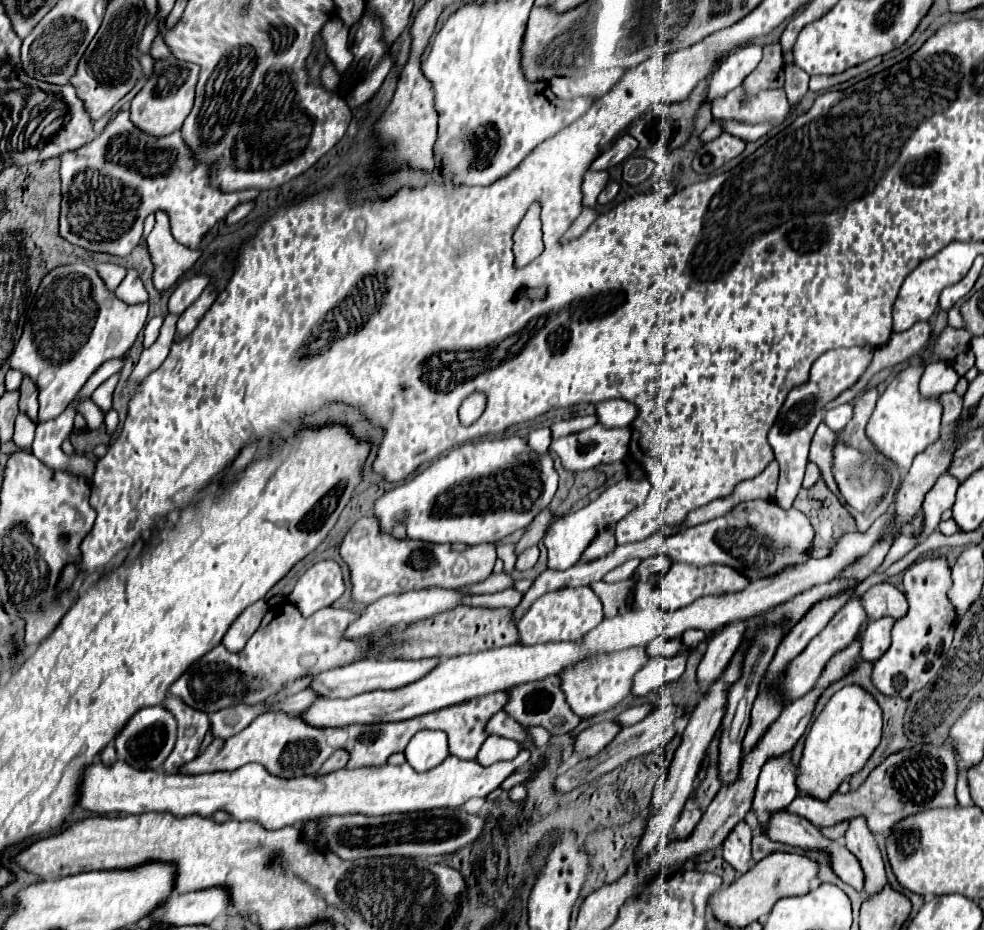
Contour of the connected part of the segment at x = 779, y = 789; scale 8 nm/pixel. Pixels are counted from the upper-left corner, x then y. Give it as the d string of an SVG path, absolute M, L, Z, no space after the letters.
M790 752L786 756L768 760L760 772L756 796L750 810L758 824L754 828L754 834L764 834L770 816L786 810L788 804L798 796L796 774L786 770L788 764L790 764Z

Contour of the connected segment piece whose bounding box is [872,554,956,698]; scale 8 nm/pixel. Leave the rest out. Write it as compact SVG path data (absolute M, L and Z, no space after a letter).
M930 554L926 560L920 560L906 570L904 588L910 610L904 618L896 620L892 630L892 646L880 660L876 660L872 670L872 684L884 696L910 698L942 668L956 626L956 612L946 596L950 586L952 578L944 556Z

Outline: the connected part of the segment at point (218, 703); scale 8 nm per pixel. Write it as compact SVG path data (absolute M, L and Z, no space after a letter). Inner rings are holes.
M284 602L276 608L270 608L258 626L258 630L252 634L248 644L232 654L222 644L218 644L214 650L204 654L200 660L196 660L172 686L170 694L182 698L188 706L202 710L206 714L218 712L232 704L258 704L274 696L284 684L294 682L300 676L312 674L318 676L320 672L336 666L344 666L356 658L364 658L364 650L370 650L364 646L366 640L348 642L342 640L342 634L346 626L358 618L358 612L352 610L338 610L338 608L322 608L320 612L312 614L310 618L304 618L296 606ZM308 658L314 658L314 666L302 666L302 660L308 662Z

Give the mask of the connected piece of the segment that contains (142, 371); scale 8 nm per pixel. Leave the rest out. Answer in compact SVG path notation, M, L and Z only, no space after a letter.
M168 314L168 316L164 318L164 324L162 324L162 328L160 328L158 340L156 340L150 348L146 348L146 350L142 352L140 362L134 366L130 380L140 382L140 380L144 380L148 374L152 374L152 372L162 364L162 360L168 356L170 346L172 346L172 342L174 342L176 322L178 322L178 316L174 316L174 314Z

